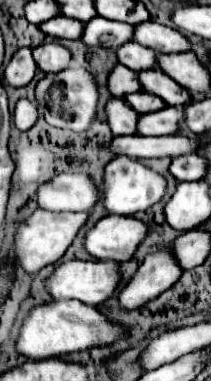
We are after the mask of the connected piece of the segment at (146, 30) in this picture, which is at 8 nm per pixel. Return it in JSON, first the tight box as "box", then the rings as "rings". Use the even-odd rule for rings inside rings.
{"box":[132,21,190,53],"rings":[[[142,21],[134,25],[132,39],[156,53],[180,53],[190,49],[190,43],[182,33],[156,21]]]}

